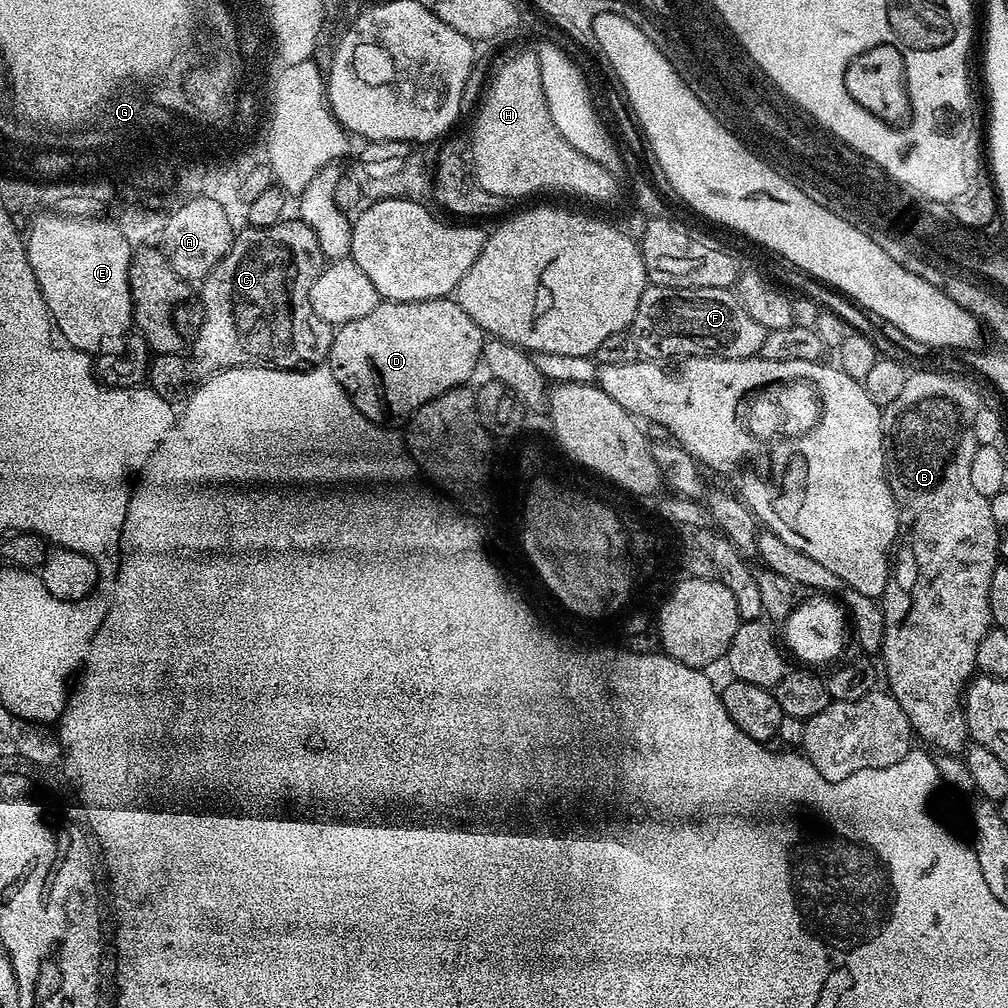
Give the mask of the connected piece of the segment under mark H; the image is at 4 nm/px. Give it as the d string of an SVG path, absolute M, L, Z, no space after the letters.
M532 50L510 57L497 70L496 77L493 78L492 85L480 104L476 125L472 128L470 164L482 190L505 198L528 196L539 188L557 188L560 192L573 192L574 195L585 196L588 200L608 200L615 194L618 181L615 175L609 173L598 162L592 161L586 154L579 153L558 132L547 108L546 94L543 93L539 58Z

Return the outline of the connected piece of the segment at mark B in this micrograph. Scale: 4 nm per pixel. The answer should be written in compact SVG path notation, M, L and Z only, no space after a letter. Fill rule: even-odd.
M937 370L937 372L915 372L913 371L906 378L906 386L901 392L898 393L898 398L894 398L894 402L890 402L882 410L882 415L880 417L880 425L884 431L884 466L888 474L888 485L890 490L894 494L896 499L896 508L900 512L900 534L898 537L898 547L894 552L894 567L890 572L890 579L886 590L884 591L882 597L882 607L884 609L884 642L882 645L882 657L884 656L884 668L882 664L882 672L888 675L888 685L886 685L887 691L892 695L893 698L898 702L898 706L902 706L902 710L906 714L906 718L910 722L913 733L917 737L920 736L928 744L933 744L934 749L939 750L941 753L959 753L961 749L969 743L970 737L967 728L967 718L964 717L964 693L965 688L967 688L968 683L972 680L974 673L977 671L976 659L978 658L978 644L982 642L982 638L986 638L989 628L993 627L994 621L992 618L992 599L990 598L990 590L992 589L992 579L994 578L994 570L998 566L998 561L1000 560L1000 537L1002 535L1001 529L996 529L996 516L992 513L993 501L987 496L978 494L978 489L974 486L973 479L970 478L970 465L974 462L974 454L976 453L978 447L978 435L975 434L971 429L972 425L972 415L973 409L977 409L982 405L981 400L973 397L973 392L965 388L964 384L957 382L957 380L948 379L947 374L944 370Z

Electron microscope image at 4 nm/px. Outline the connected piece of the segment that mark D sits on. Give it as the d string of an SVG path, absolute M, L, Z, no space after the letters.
M439 296L433 300L412 302L381 299L370 314L354 318L354 322L341 324L333 331L326 367L361 414L375 424L392 426L395 420L407 421L426 402L467 385L476 367L481 367L485 341L486 334L478 322L462 310L455 298Z

